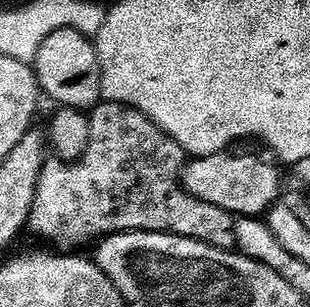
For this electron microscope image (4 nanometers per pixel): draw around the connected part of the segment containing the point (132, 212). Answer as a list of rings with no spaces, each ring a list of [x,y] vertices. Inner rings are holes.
[[[113,101],[97,105],[91,110],[90,120],[90,147],[83,163],[45,160],[28,220],[30,229],[56,245],[65,245],[68,251],[79,250],[76,249],[79,245],[91,246],[114,233],[173,233],[179,237],[204,241],[215,249],[236,249],[237,218],[225,209],[191,197],[185,191],[182,174],[186,154],[175,139],[163,133],[144,113],[130,105],[119,105]]]

